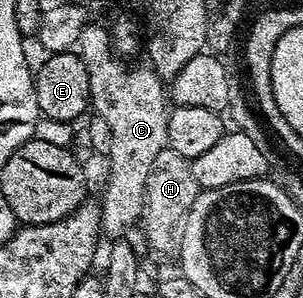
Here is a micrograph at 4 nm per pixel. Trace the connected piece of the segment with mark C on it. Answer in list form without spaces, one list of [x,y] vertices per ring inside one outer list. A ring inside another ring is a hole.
[[[94,23],[88,24],[81,29],[81,35],[77,44],[77,54],[80,55],[85,61],[85,69],[89,73],[89,93],[91,94],[91,107],[94,114],[101,121],[105,121],[105,125],[109,125],[109,137],[111,138],[111,144],[107,150],[107,184],[103,187],[103,199],[98,200],[99,204],[99,222],[101,224],[101,231],[104,236],[115,235],[111,237],[119,237],[122,231],[127,231],[131,226],[133,228],[140,222],[140,215],[142,213],[143,195],[146,193],[146,178],[149,177],[149,169],[152,168],[153,157],[156,157],[157,153],[160,153],[163,148],[167,147],[167,117],[169,114],[169,95],[165,90],[164,80],[159,78],[159,74],[156,73],[155,68],[150,65],[142,65],[143,67],[130,67],[130,62],[124,61],[122,58],[113,56],[113,44],[111,41],[111,34],[106,26],[97,27]]]

